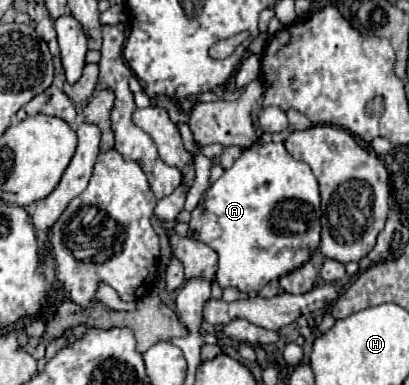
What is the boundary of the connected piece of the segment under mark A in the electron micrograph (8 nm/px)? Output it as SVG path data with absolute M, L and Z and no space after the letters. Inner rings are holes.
M268 142L244 148L232 168L228 168L208 188L204 202L192 210L188 226L194 240L204 242L218 254L214 282L218 282L220 288L236 288L250 294L310 262L314 250L320 246L320 216L318 180L314 178L310 166L294 160L282 142Z

